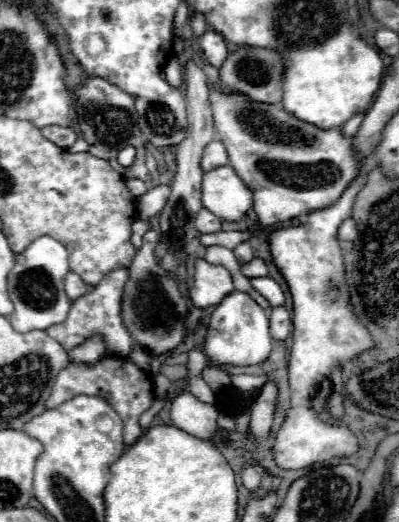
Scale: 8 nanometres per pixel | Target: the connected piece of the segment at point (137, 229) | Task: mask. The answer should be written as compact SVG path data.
M136 219L136 221L132 223L132 245L134 245L136 249L140 249L140 245L142 245L142 235L144 235L148 229L150 229L150 223L148 223L148 221Z

